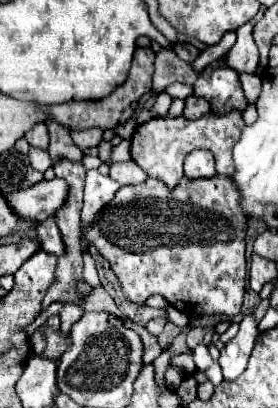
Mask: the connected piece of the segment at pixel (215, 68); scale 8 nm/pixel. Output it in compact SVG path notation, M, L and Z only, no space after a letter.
M221 60L209 64L203 76L193 84L195 96L207 98L215 114L227 114L233 108L245 110L247 100L241 90L239 72L227 68Z

